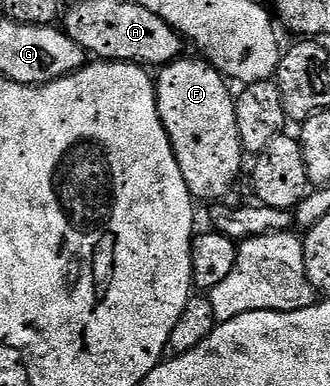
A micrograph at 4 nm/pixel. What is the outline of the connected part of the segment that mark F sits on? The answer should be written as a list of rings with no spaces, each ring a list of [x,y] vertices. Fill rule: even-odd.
[[[186,59],[165,65],[156,76],[158,113],[190,195],[198,202],[222,202],[237,182],[244,159],[236,126],[235,97],[226,89],[222,73],[205,59]]]

